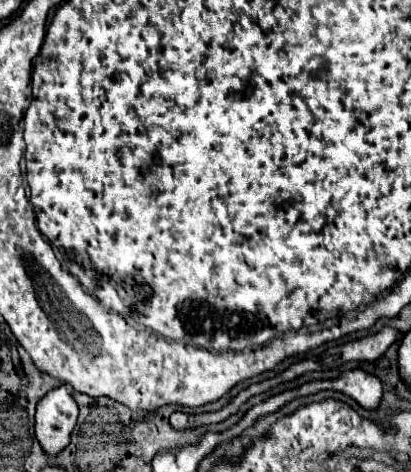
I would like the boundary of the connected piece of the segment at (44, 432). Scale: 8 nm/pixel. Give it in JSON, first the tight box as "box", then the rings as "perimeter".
{"box":[35,385,79,455],"perimeter":[[[65,385],[51,389],[39,403],[35,413],[35,437],[41,447],[55,455],[65,449],[69,435],[77,423],[79,407]]]}

